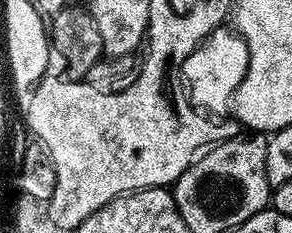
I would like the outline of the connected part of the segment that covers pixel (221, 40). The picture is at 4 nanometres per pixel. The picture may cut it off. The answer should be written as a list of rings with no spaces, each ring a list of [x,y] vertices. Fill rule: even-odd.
[[[229,26],[217,28],[187,57],[180,61],[179,72],[185,79],[185,88],[189,91],[189,104],[197,112],[217,116],[226,114],[233,107],[233,96],[243,82],[249,65],[247,42],[240,32]]]

